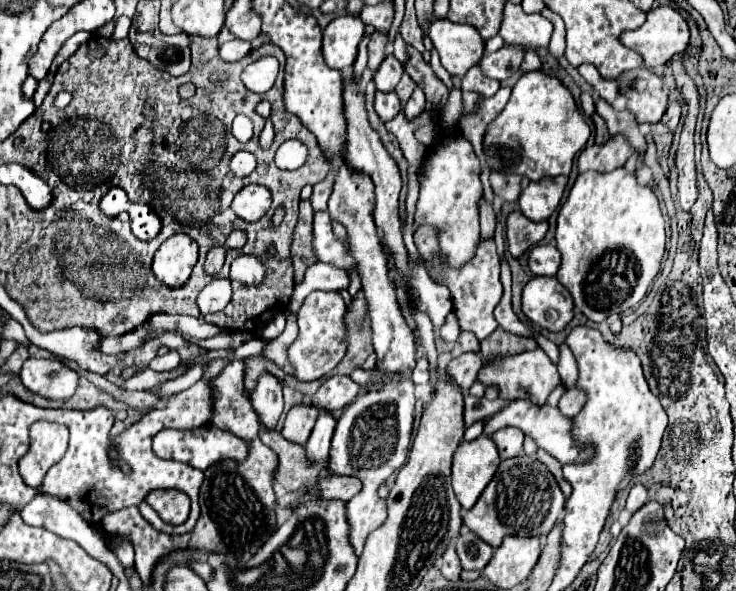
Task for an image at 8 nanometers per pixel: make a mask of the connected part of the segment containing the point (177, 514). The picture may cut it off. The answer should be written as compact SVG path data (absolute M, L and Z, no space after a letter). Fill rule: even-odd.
M154 490L146 500L168 524L182 524L188 518L190 500L180 490Z

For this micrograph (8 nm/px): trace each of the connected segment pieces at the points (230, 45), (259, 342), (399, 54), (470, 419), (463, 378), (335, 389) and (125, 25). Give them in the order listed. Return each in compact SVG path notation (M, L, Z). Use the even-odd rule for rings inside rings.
M232 40L232 42L226 42L220 46L220 56L226 62L234 62L248 52L250 52L250 42L242 42L242 40Z
M254 338L246 342L239 348L235 349L233 358L228 360L232 362L235 360L243 360L248 357L254 357L262 352L265 345L266 345L266 340L261 338Z
M396 36L396 40L394 40L394 52L392 54L398 58L398 62L402 66L406 66L406 62L408 62L408 48L406 48L406 42L402 40L402 36Z
M470 394L464 396L464 424L466 428L472 426L478 420L486 420L488 416L492 416L494 412L502 410L510 400L486 400L486 398L474 398Z
M468 352L468 354L462 354L454 360L450 360L448 366L444 368L444 374L446 374L446 378L450 378L454 384L458 384L466 392L472 386L472 382L476 382L480 366L482 366L480 354Z
M336 374L336 376L330 376L322 382L322 386L310 398L308 404L316 406L316 408L320 406L320 410L326 410L326 412L342 410L344 406L348 406L360 394L360 390L364 390L364 388L360 388L348 376Z
M120 16L120 18L116 20L116 28L114 28L112 38L124 38L124 36L128 36L130 24L132 24L132 20L130 20L128 16Z

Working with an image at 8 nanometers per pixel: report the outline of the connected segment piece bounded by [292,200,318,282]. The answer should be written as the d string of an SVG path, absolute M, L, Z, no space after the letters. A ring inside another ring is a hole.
M306 200L300 204L300 218L298 218L294 242L292 242L292 262L294 262L296 282L302 282L306 268L318 262L314 258L314 248L312 248L312 218L314 218L314 210Z

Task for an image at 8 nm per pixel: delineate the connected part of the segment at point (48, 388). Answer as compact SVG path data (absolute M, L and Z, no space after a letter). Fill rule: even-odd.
M28 358L20 370L22 384L44 398L68 398L78 386L78 374L56 360Z

